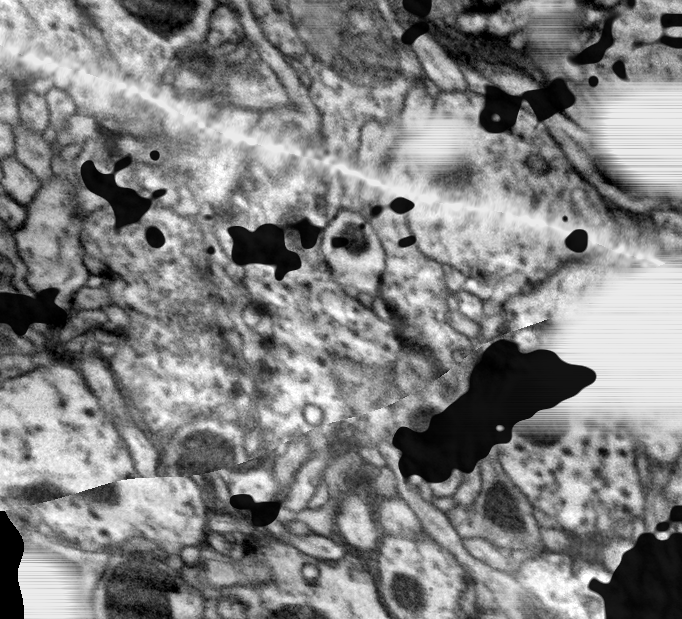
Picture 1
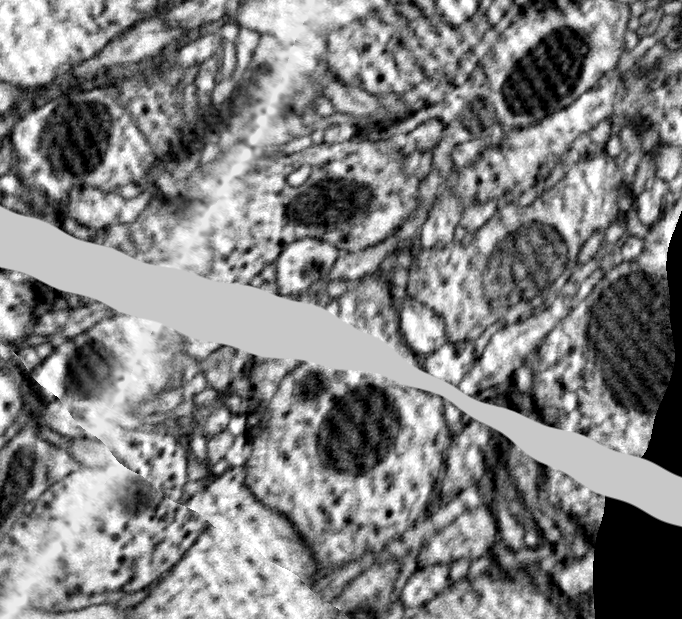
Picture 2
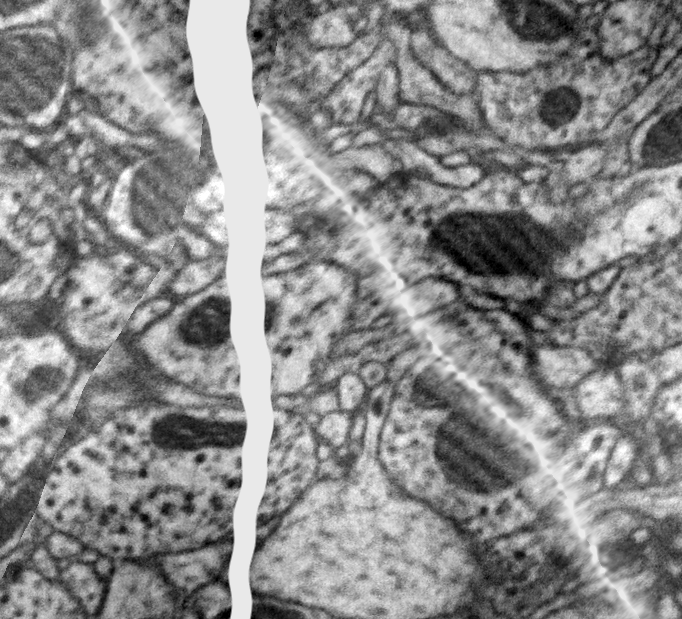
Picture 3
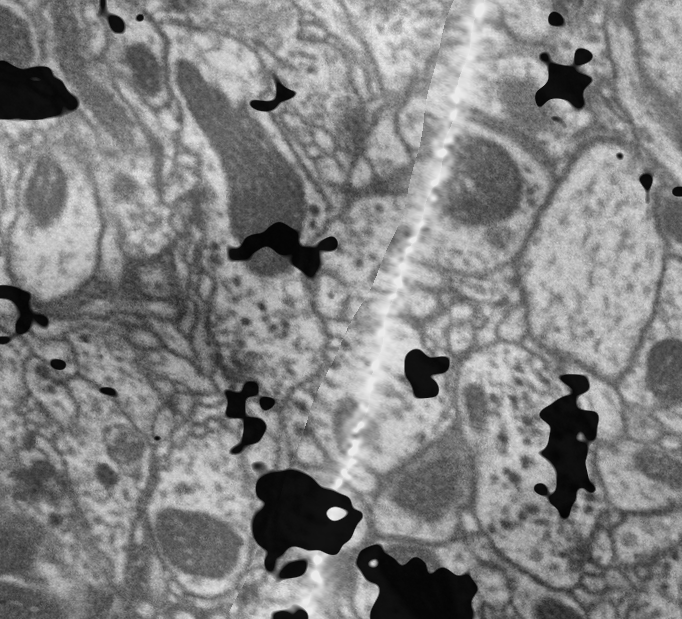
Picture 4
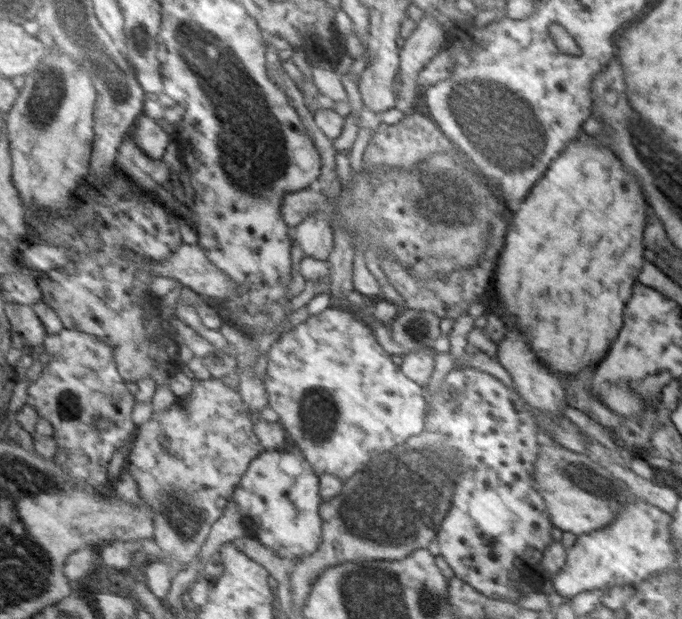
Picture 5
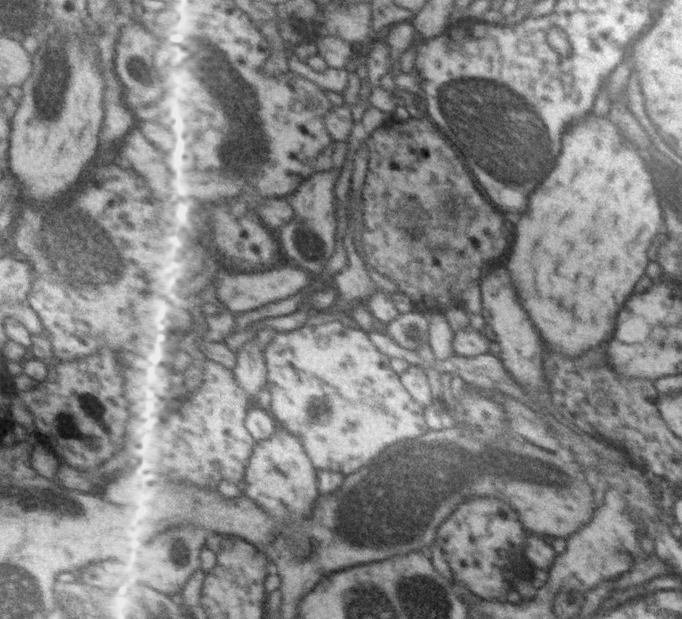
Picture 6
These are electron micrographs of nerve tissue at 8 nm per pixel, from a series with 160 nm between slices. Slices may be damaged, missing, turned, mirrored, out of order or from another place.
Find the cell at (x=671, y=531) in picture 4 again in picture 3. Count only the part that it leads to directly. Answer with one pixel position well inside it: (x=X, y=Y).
(x=81, y=579)

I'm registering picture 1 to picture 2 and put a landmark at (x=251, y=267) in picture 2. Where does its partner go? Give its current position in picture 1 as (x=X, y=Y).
(x=350, y=297)

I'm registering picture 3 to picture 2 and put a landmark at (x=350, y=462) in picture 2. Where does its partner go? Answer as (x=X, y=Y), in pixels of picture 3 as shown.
(x=479, y=470)

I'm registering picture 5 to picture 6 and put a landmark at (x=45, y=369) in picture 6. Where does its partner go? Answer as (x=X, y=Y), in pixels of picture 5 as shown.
(x=47, y=348)

